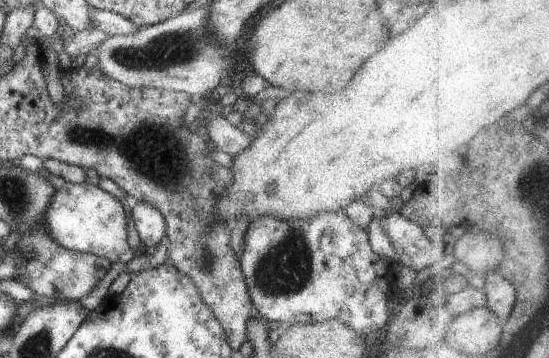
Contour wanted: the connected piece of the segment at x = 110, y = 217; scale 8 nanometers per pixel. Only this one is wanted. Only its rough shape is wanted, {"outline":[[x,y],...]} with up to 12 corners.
{"outline":[[98,186],[53,194],[45,228],[67,250],[131,262],[122,203]]}

